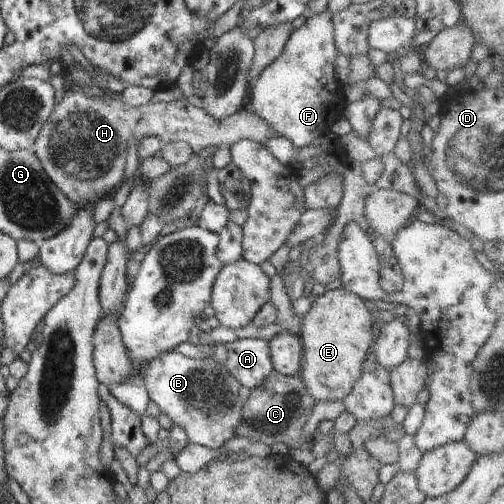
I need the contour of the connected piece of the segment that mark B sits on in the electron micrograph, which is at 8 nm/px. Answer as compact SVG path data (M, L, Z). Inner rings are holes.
M175 352L160 354L142 370L141 381L149 397L158 404L161 412L169 416L174 425L186 430L190 443L206 446L208 450L218 450L230 438L235 437L236 426L242 420L241 408L244 399L239 395L242 384L214 358L196 359Z

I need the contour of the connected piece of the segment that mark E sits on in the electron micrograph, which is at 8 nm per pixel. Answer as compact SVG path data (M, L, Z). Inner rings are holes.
M336 283L315 297L310 310L303 315L300 328L303 348L300 377L316 403L343 401L363 373L368 350L374 342L373 321L364 300Z

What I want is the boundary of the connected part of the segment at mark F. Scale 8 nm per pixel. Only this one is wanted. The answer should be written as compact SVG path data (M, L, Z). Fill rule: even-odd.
M324 11L306 19L304 24L292 31L282 54L267 66L258 78L249 84L247 102L252 103L258 115L279 137L290 140L296 148L310 146L321 135L329 133L330 126L343 116L347 102L343 86L337 79L334 60L338 49L334 42L334 26L330 11Z

